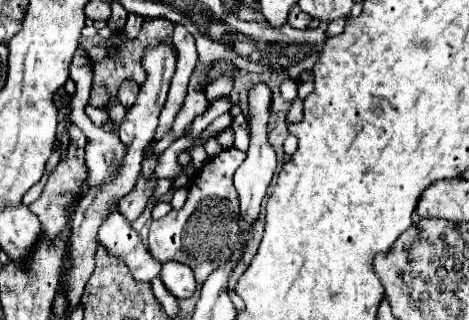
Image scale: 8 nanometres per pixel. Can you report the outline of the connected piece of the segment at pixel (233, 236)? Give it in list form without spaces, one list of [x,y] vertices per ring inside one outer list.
[[[230,148],[230,150],[222,150],[218,156],[210,158],[202,170],[196,172],[196,176],[190,182],[188,188],[188,200],[184,204],[182,210],[170,210],[164,218],[154,220],[150,224],[150,232],[148,232],[148,252],[158,260],[158,262],[182,262],[188,264],[194,270],[194,276],[198,280],[198,284],[202,284],[208,274],[212,274],[212,270],[216,270],[216,266],[220,266],[220,262],[224,262],[222,258],[228,258],[232,246],[240,244],[240,242],[248,242],[252,238],[252,234],[248,234],[248,238],[244,238],[240,234],[240,208],[238,208],[238,198],[236,198],[236,188],[232,186],[232,174],[236,172],[236,168],[242,164],[244,154],[238,148]]]

